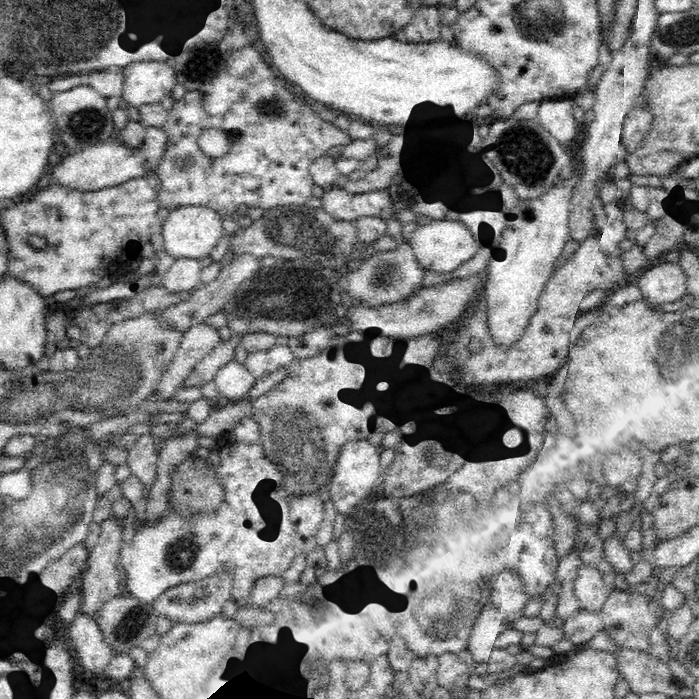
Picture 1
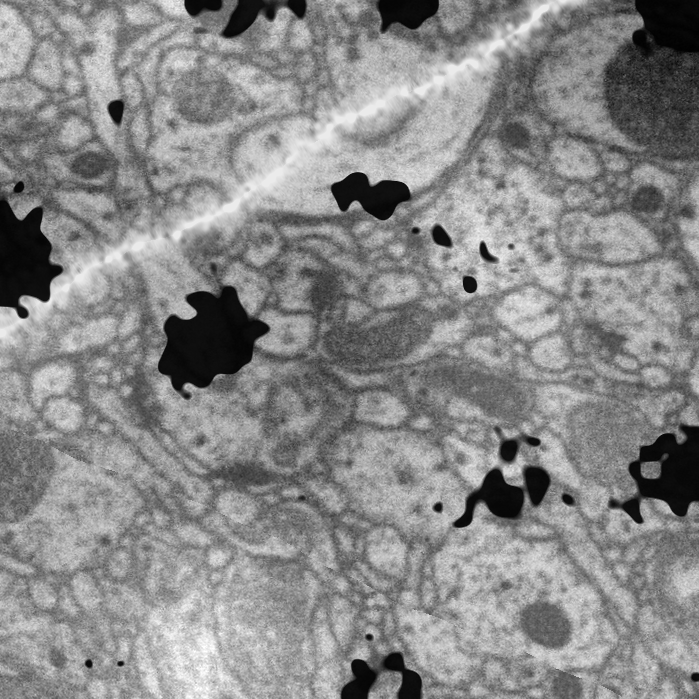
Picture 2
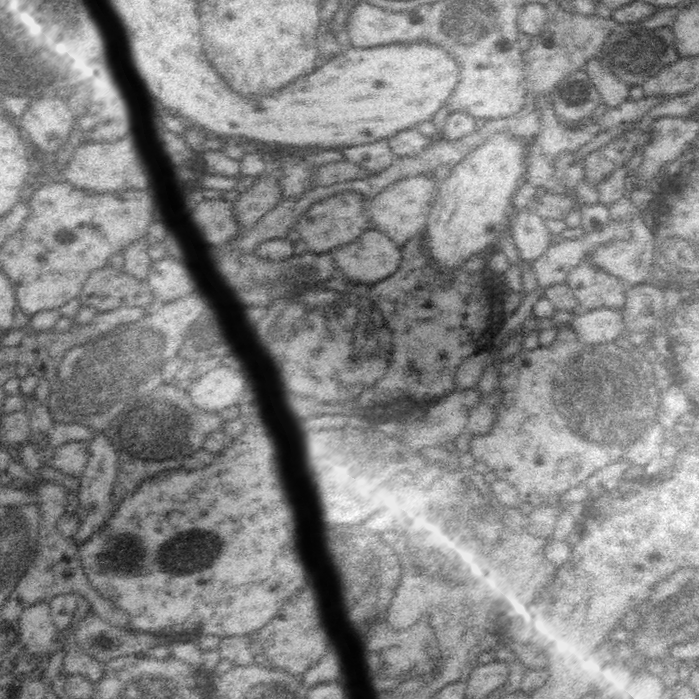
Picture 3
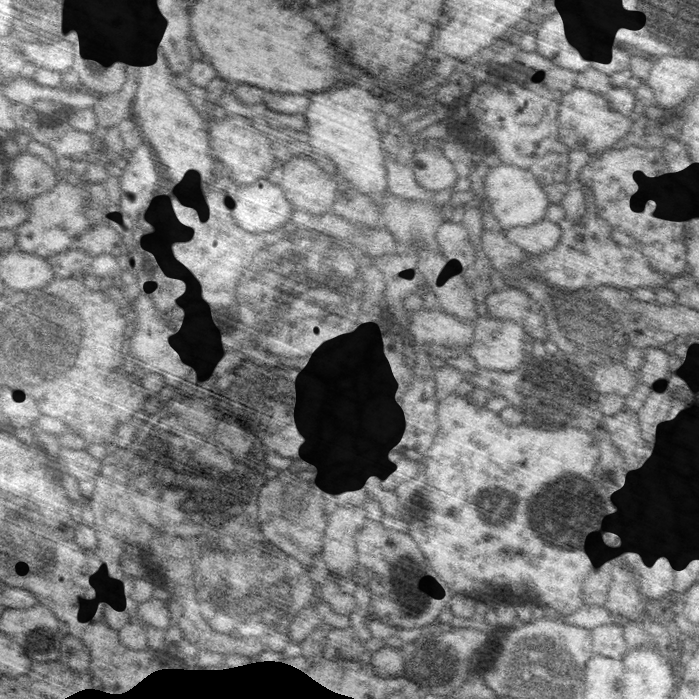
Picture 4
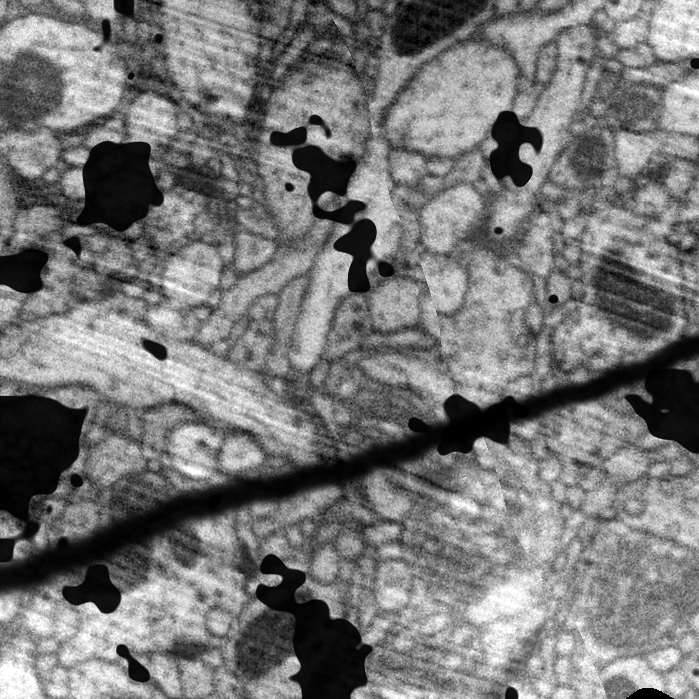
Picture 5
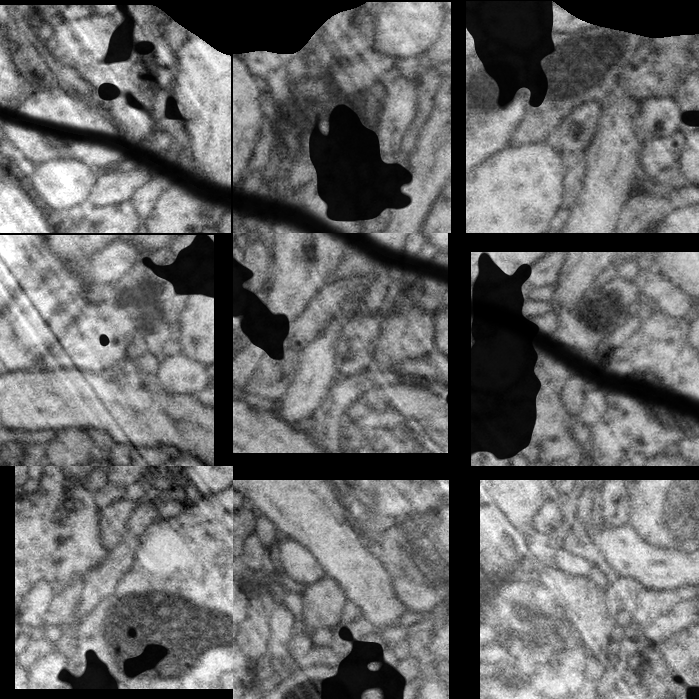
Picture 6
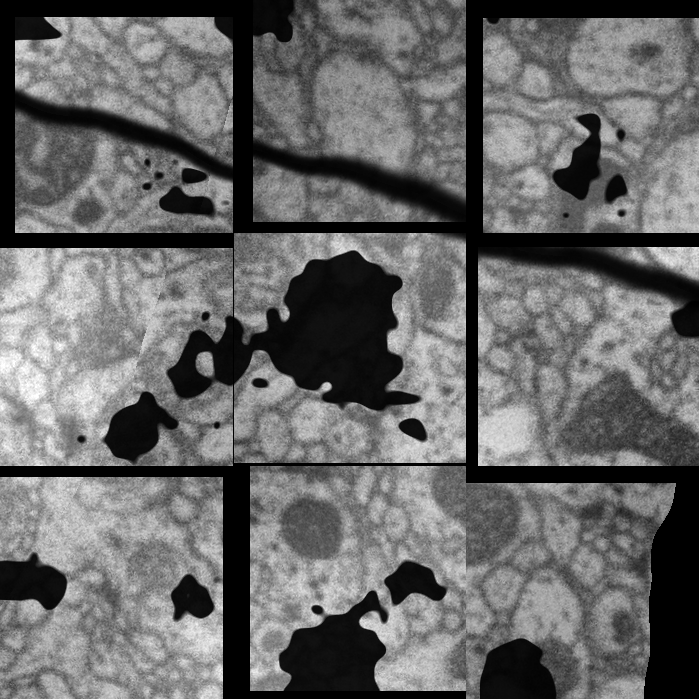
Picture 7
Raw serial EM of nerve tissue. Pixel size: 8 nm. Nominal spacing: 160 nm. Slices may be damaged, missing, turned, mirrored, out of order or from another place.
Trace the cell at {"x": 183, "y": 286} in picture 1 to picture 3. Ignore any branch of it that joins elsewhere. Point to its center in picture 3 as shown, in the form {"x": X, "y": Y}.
{"x": 170, "y": 279}

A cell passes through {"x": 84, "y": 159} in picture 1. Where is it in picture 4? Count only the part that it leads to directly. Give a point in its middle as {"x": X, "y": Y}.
{"x": 585, "y": 121}

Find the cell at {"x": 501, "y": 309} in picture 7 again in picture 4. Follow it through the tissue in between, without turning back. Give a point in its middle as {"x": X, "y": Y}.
{"x": 513, "y": 304}

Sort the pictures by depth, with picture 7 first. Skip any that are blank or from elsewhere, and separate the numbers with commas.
7, 6, 5, 4, 3, 2, 1

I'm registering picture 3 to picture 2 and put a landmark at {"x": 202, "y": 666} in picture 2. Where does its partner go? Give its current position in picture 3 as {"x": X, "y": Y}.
{"x": 422, "y": 628}

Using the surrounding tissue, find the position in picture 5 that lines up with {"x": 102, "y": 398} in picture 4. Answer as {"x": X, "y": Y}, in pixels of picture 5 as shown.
{"x": 561, "y": 442}

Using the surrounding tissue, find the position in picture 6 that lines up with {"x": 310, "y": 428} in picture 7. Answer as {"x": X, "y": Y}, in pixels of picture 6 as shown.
{"x": 319, "y": 612}

